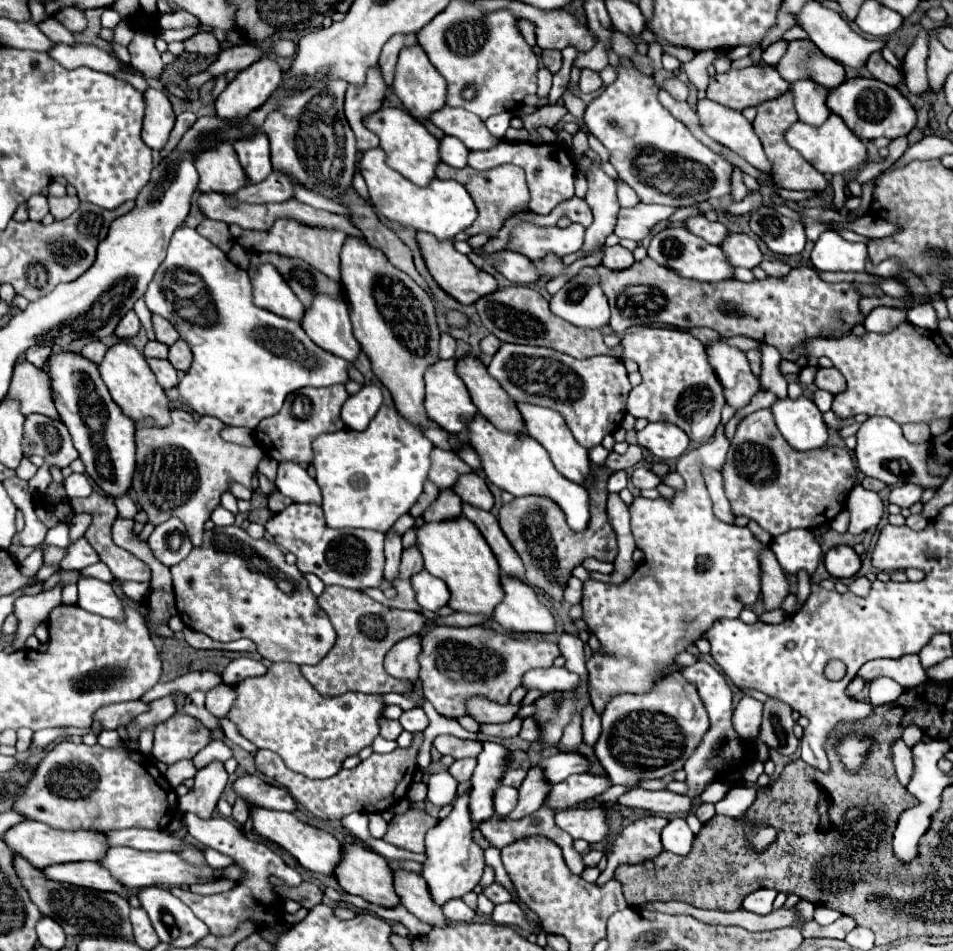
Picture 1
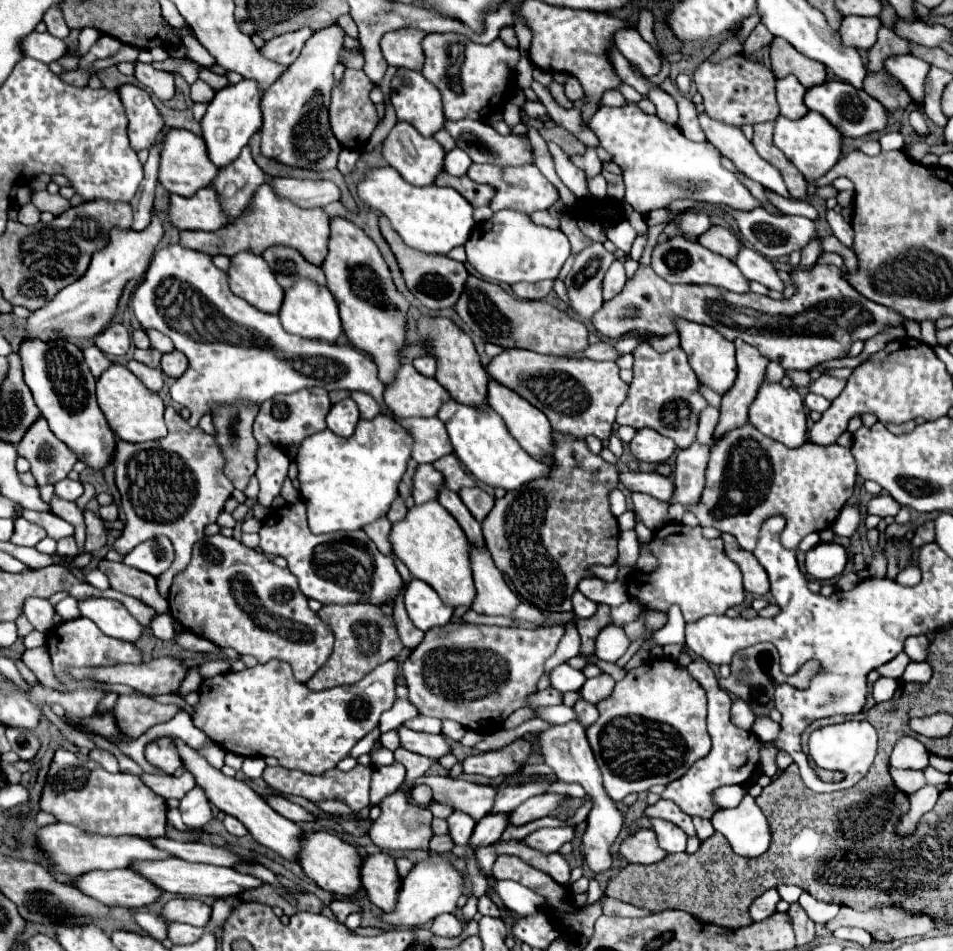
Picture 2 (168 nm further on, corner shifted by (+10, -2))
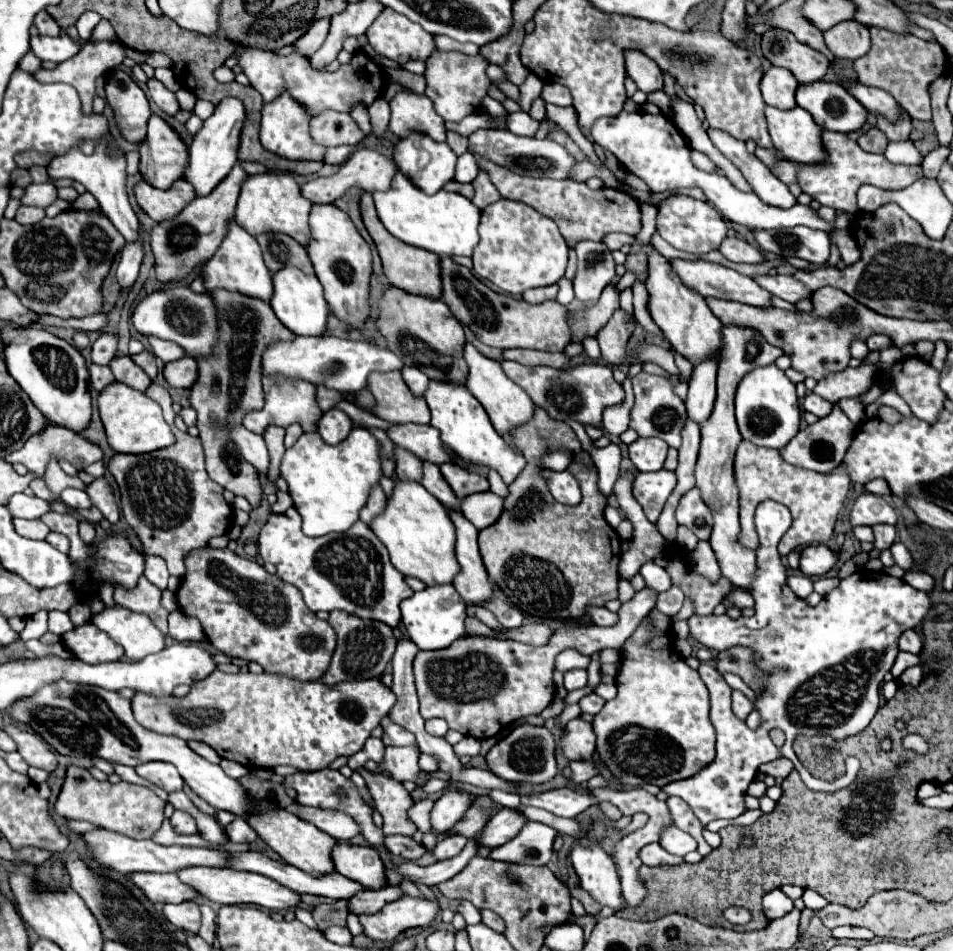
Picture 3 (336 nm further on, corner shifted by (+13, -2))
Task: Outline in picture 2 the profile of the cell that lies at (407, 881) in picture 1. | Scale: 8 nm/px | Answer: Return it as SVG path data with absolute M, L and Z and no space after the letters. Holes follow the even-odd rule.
M386 852L372 854L362 862L362 886L366 888L372 904L382 908L384 912L394 910L398 902L398 890L402 886L402 878L396 870L394 858Z

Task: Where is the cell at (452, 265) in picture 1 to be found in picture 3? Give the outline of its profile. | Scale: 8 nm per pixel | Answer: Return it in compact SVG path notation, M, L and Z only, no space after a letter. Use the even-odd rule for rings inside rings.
M361 192L359 206L361 206L363 224L365 224L369 236L373 238L373 242L377 246L377 252L379 252L381 262L383 262L383 272L389 278L389 282L403 288L405 292L411 292L411 294L421 294L421 296L427 296L427 298L441 298L439 256L427 252L427 250L419 250L415 246L407 246L405 242L399 242L397 238L391 238L391 234L387 234L387 230L383 230L383 224L379 222L379 216L375 212L373 198L371 198L369 192Z

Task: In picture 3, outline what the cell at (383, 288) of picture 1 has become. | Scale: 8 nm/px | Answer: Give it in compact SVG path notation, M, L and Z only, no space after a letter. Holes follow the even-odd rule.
M313 204L309 214L311 242L307 244L307 254L313 262L315 276L323 284L325 300L331 312L353 326L361 326L369 314L369 278L371 278L371 250L361 238L351 218L339 210L335 204Z

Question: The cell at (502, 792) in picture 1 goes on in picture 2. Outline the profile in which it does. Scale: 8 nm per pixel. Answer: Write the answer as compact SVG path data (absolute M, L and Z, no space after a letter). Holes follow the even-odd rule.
M424 776L418 782L426 782L432 788L436 802L452 804L454 810L462 810L474 820L484 818L494 806L496 790L492 786L472 784L466 780L452 780L448 776Z

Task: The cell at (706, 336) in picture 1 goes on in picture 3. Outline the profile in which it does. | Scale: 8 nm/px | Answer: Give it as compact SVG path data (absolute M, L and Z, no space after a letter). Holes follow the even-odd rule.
M449 256L439 258L441 274L443 274L443 302L449 306L453 316L473 330L473 334L487 346L493 348L533 348L545 352L563 352L563 348L571 342L571 330L567 324L567 308L559 302L543 302L529 304L521 298L513 298L507 294L497 294L489 286L485 286L475 274L455 264Z

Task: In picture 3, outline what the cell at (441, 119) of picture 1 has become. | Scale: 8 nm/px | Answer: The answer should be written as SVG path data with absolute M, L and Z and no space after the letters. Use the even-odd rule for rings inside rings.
M477 130L469 136L469 150L493 160L495 164L499 164L503 168L509 168L515 174L531 176L531 178L565 180L565 178L571 178L571 170L577 164L577 160L561 144L557 144L553 140L517 136L509 130Z

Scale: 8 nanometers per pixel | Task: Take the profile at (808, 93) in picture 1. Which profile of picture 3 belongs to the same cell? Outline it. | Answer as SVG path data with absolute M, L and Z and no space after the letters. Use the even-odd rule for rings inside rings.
M771 66L761 80L761 94L765 104L781 108L781 110L789 110L795 104L795 90L797 90L799 82L795 80L795 76L785 70L785 68L775 68Z

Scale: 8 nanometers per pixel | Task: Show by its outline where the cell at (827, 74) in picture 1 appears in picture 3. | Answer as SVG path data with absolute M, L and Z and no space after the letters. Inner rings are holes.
M779 28L767 30L763 34L761 48L763 48L763 56L773 66L791 70L799 84L817 82L829 70L829 60L821 52L801 44L787 30L779 30Z

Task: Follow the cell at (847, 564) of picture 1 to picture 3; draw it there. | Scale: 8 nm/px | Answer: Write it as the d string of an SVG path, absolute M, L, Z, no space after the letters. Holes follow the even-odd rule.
M823 544L807 546L801 552L801 572L805 576L823 576L837 564L837 558L837 552Z

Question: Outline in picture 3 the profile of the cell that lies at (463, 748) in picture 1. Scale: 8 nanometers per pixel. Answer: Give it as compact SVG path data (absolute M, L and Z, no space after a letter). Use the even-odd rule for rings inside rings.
M383 718L381 720L381 728L383 728L383 742L389 746L411 746L411 744L417 744L415 742L415 736L409 732L409 730L405 730L405 728L401 728L399 724L395 724L395 722L391 722L389 718Z

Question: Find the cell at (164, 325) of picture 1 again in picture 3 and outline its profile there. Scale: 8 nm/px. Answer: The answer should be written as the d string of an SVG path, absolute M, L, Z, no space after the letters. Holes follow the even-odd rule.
M149 336L149 344L151 344L153 354L159 356L163 362L173 362L173 360L179 360L179 358L185 356L183 350L181 350L181 346L177 346L175 342L167 342L167 340Z

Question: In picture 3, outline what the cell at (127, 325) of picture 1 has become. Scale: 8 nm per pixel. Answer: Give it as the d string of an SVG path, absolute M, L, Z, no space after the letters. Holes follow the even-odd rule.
M103 332L99 340L93 344L91 360L99 366L107 366L115 358L115 352L117 352L117 336Z

